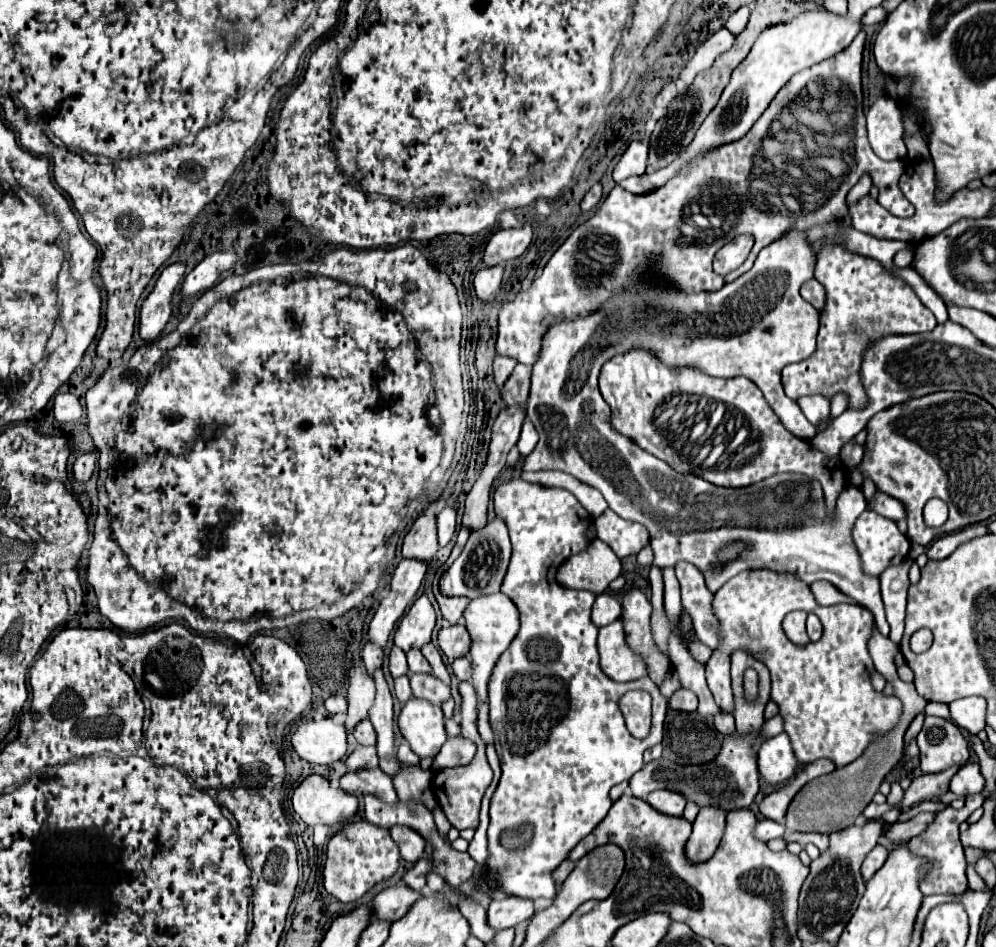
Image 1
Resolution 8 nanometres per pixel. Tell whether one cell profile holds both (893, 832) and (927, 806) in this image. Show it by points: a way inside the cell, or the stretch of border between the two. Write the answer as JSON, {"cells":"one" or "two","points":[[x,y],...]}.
{"cells":"two","points":[[897,822],[902,823],[902,821],[910,821],[910,819],[918,815],[918,813],[937,813]]}

